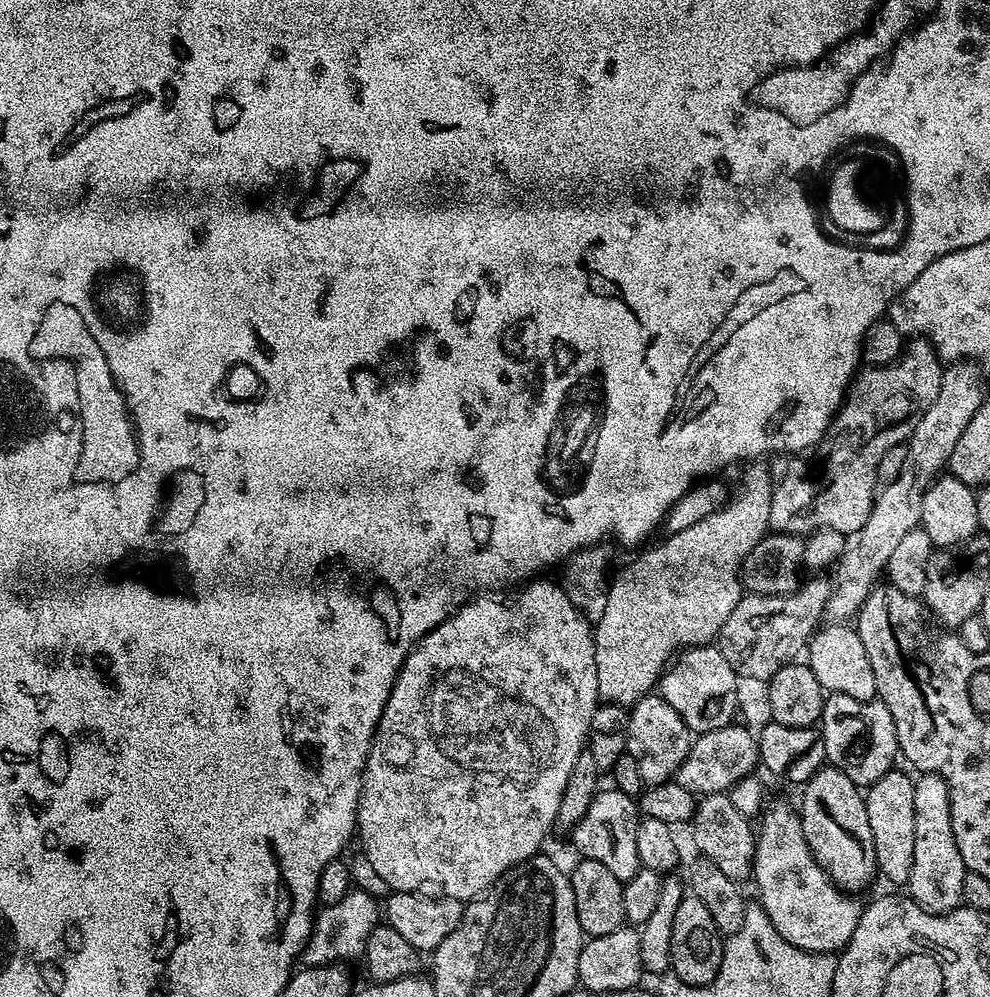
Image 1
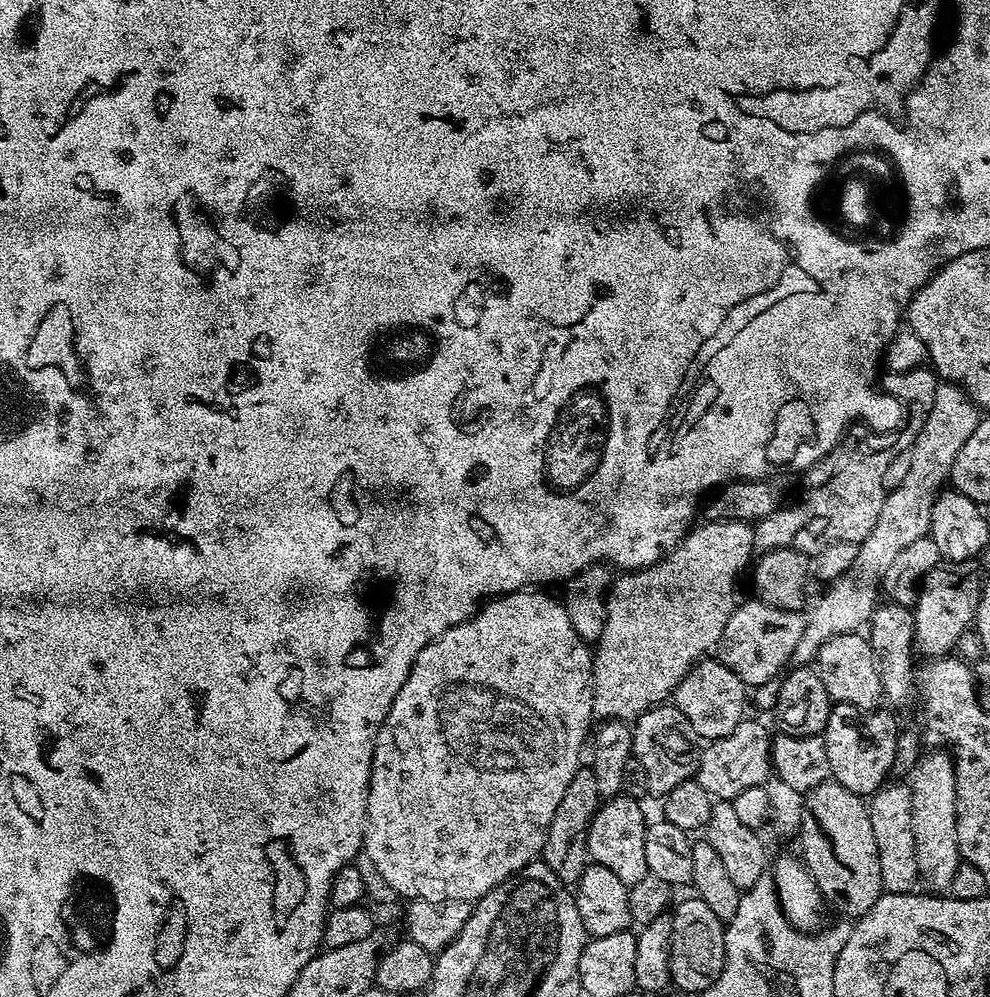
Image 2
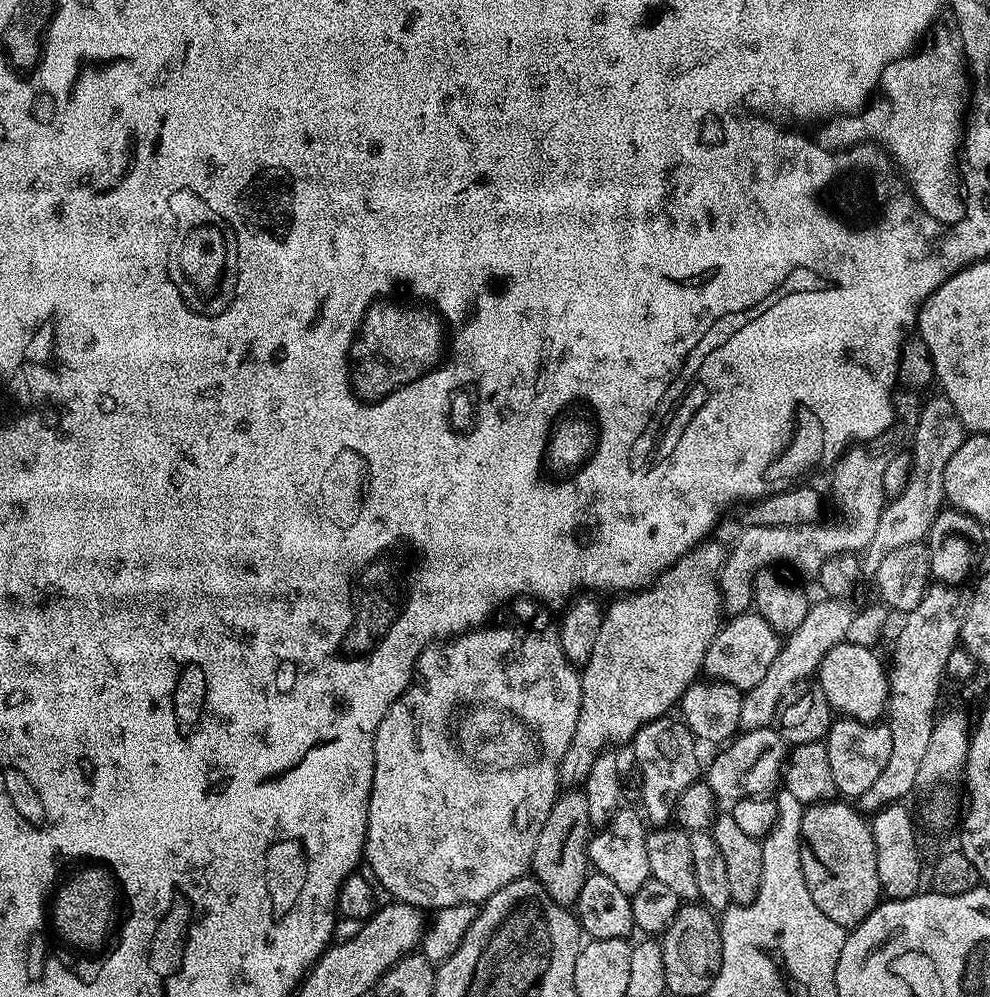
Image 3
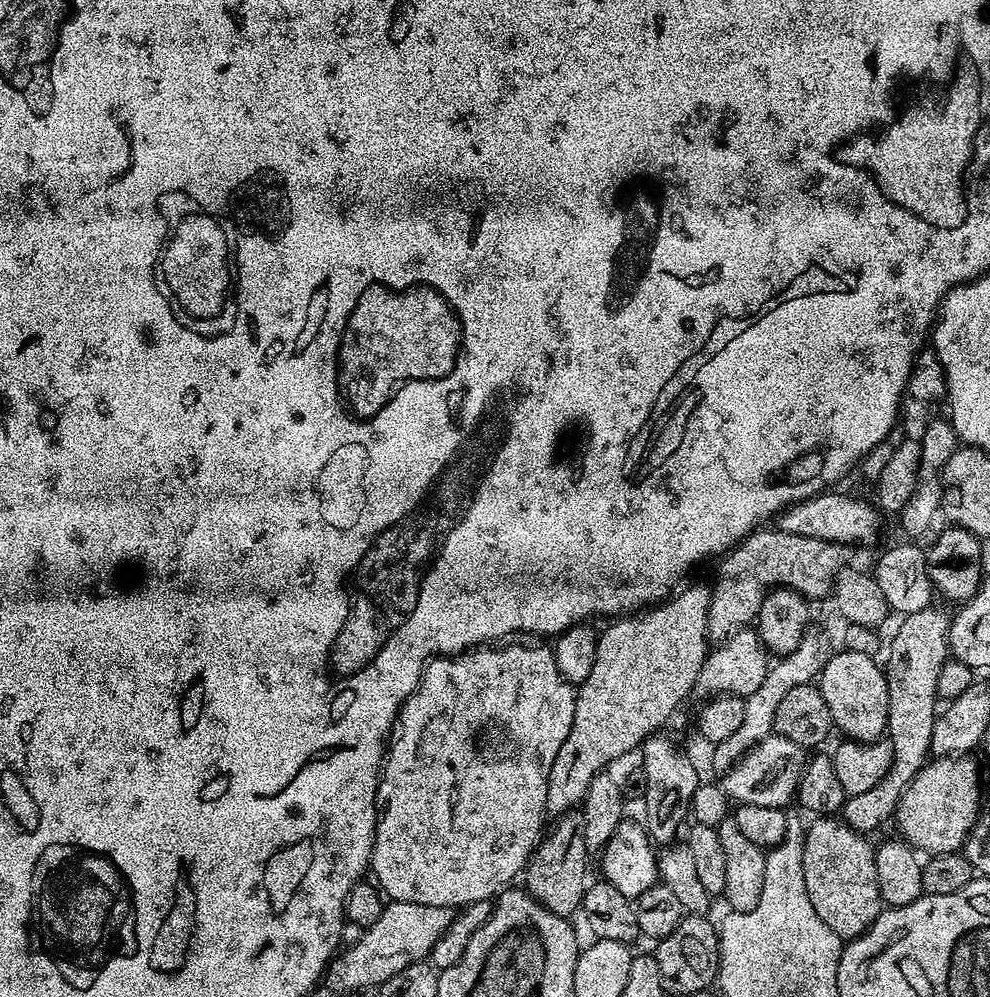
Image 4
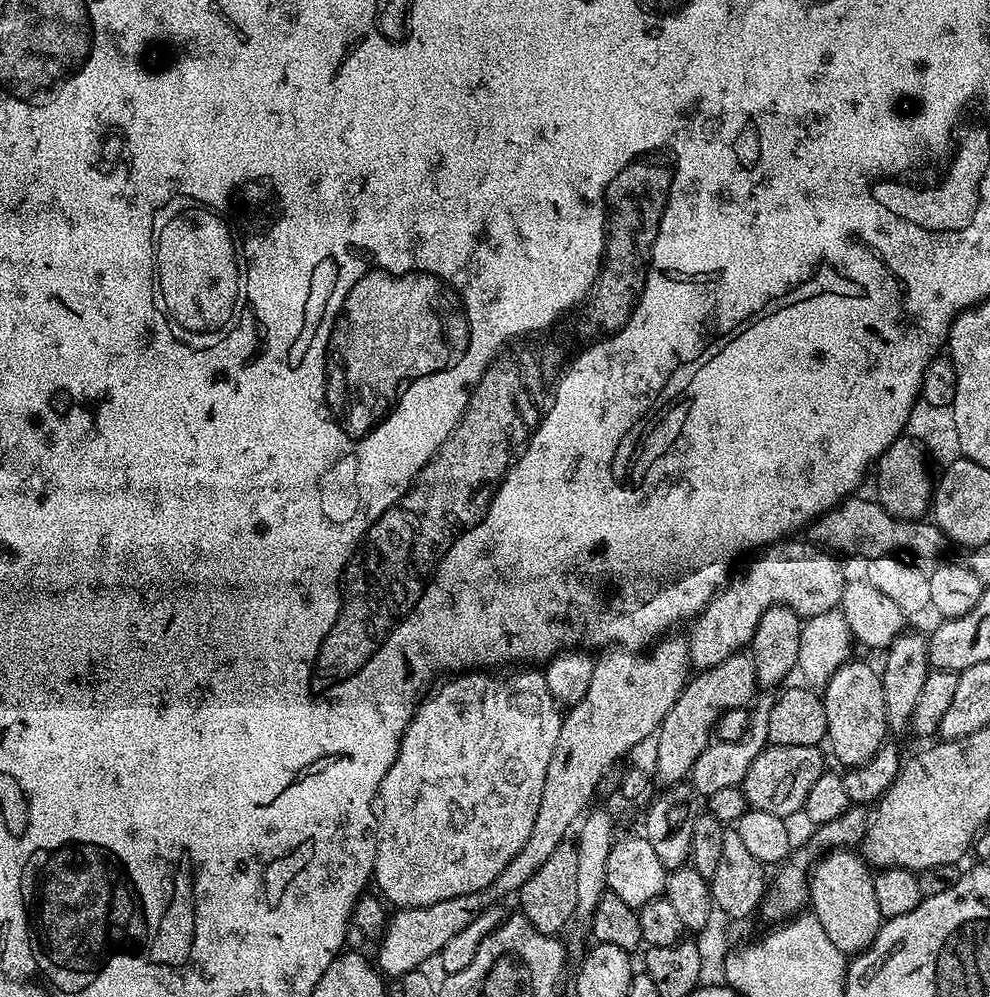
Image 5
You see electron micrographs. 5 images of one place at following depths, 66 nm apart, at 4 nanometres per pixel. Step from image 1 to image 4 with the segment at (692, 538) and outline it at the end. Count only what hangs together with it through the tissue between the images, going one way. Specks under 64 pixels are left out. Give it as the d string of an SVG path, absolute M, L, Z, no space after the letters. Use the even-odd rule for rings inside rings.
M707 583L683 588L655 606L613 619L609 623L612 625L599 633L590 678L578 686L570 734L566 734L566 740L558 746L554 766L550 766L546 786L546 809L549 813L573 811L583 801L590 782L594 782L598 773L612 766L608 764L622 759L627 752L635 748L637 751L649 736L659 733L663 729L660 727L675 714L676 707L687 696L693 695L692 687L698 678L698 670L702 670L702 662L710 651L708 611L712 594Z

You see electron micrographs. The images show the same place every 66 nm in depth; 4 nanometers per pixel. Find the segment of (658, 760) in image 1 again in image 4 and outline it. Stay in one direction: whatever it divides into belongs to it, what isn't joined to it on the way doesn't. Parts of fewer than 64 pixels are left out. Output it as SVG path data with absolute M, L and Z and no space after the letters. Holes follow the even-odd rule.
M653 734L644 741L642 767L646 778L646 790L642 807L644 807L643 823L646 831L657 845L667 846L677 839L680 823L690 816L694 790L702 782L698 769L692 765L692 760L684 752L676 749L676 744L665 734Z

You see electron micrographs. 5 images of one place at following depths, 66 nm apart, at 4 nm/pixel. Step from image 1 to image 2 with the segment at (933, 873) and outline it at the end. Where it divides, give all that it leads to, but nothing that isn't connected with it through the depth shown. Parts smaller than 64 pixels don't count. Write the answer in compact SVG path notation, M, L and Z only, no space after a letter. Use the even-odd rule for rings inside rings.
M928 750L917 760L910 776L914 850L918 858L920 880L928 887L925 889L940 894L950 886L950 878L954 878L954 870L958 870L962 862L956 821L956 766L947 751Z

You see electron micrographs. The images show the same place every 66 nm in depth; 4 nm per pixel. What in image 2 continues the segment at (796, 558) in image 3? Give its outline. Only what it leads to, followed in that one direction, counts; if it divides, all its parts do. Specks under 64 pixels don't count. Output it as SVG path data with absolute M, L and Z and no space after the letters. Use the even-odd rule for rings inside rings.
M922 419L910 420L891 434L869 435L870 438L865 444L841 443L831 457L831 460L833 459L832 473L821 484L814 485L805 494L804 500L798 501L797 504L785 503L778 510L774 510L774 514L766 514L766 518L752 524L753 549L769 552L772 548L797 548L799 552L805 554L816 554L820 549L832 543L856 543L860 545L866 538L866 534L870 534L870 530L874 528L874 522L878 522L878 514L882 514L882 502L886 495L884 486L886 466L890 466L890 462L897 454L911 449L918 430L922 430Z

